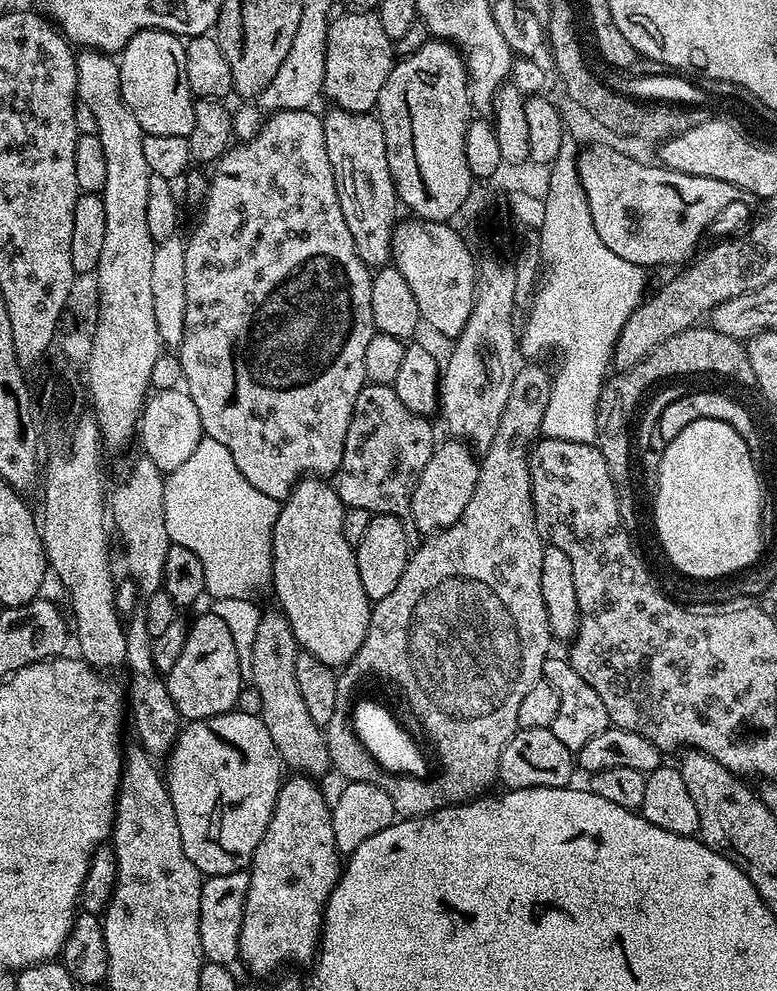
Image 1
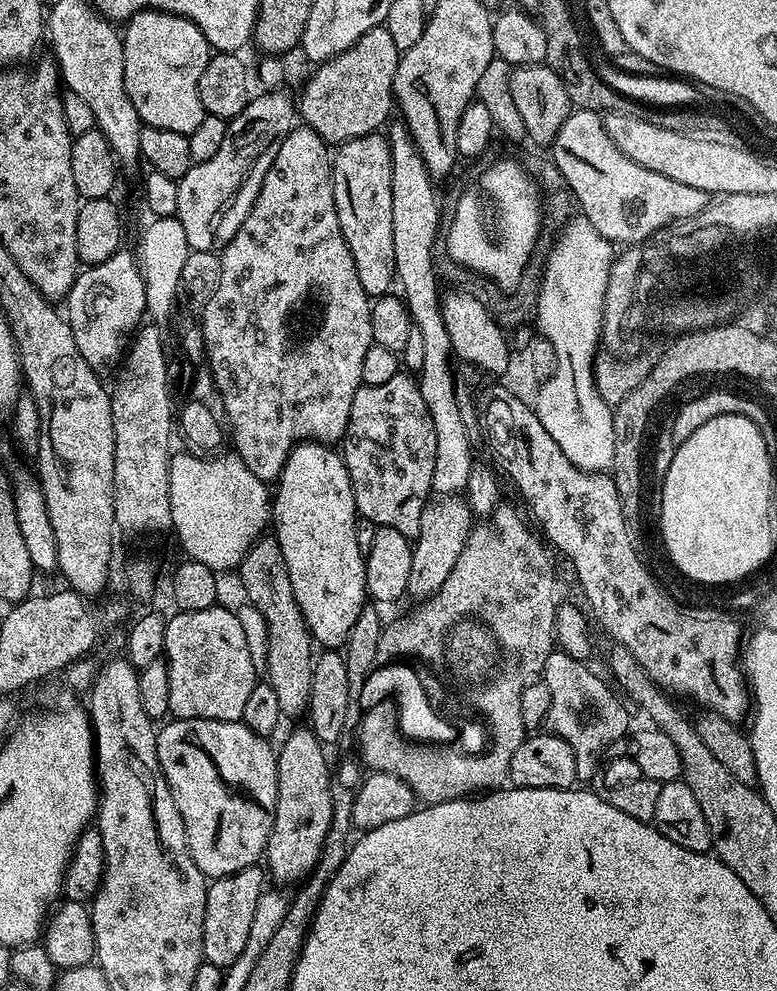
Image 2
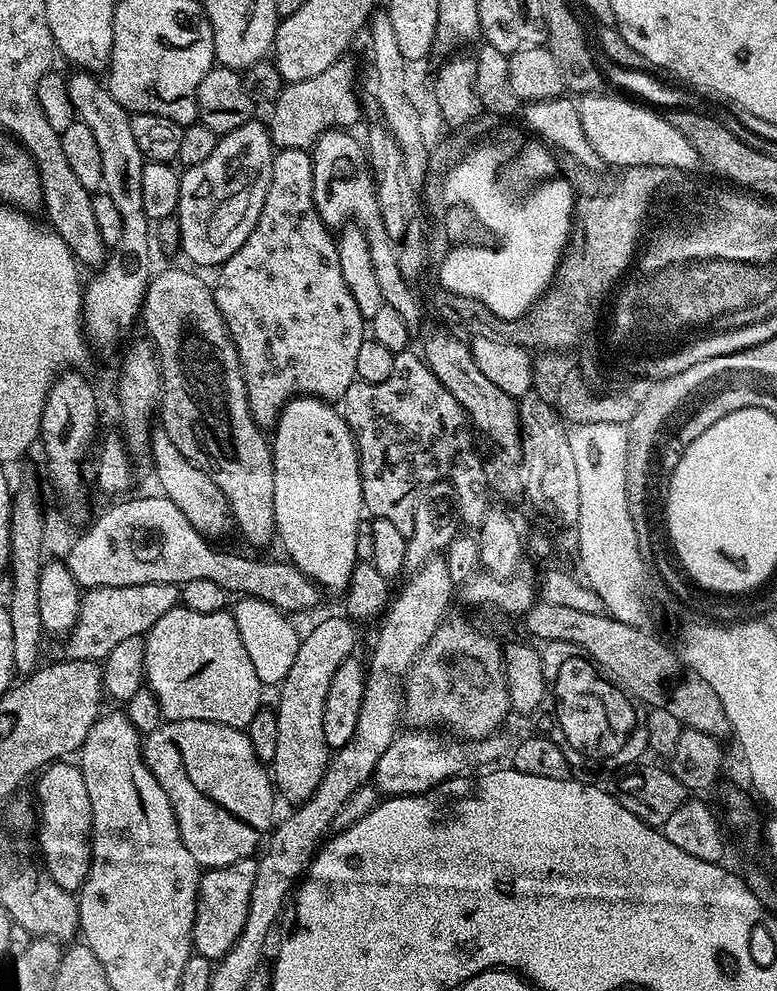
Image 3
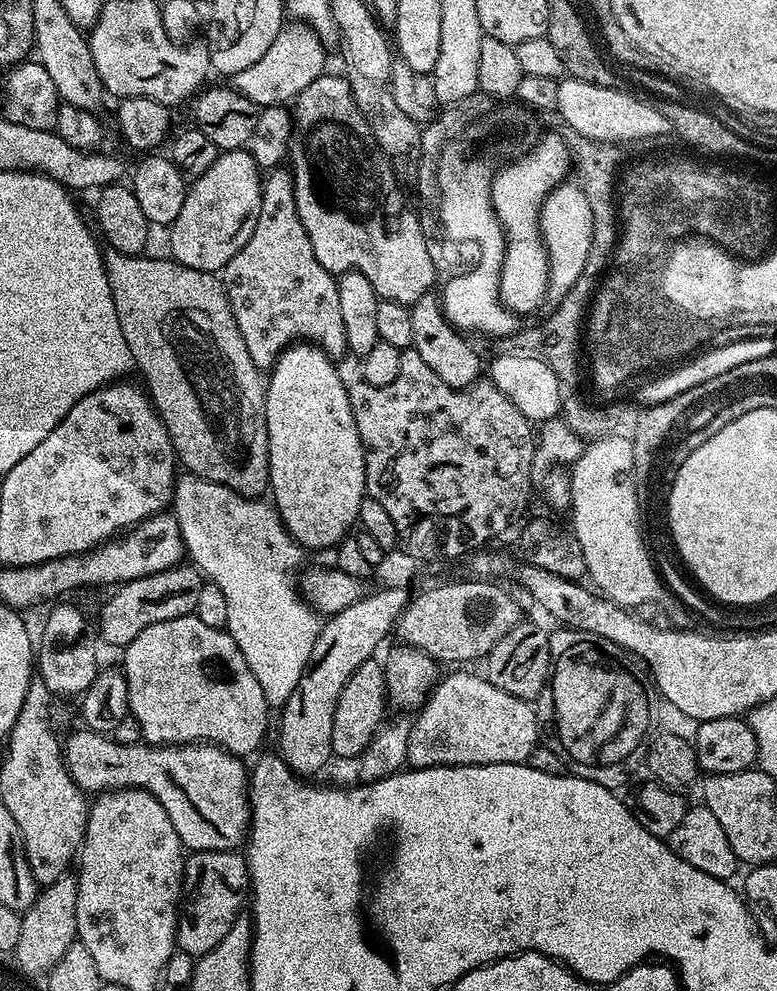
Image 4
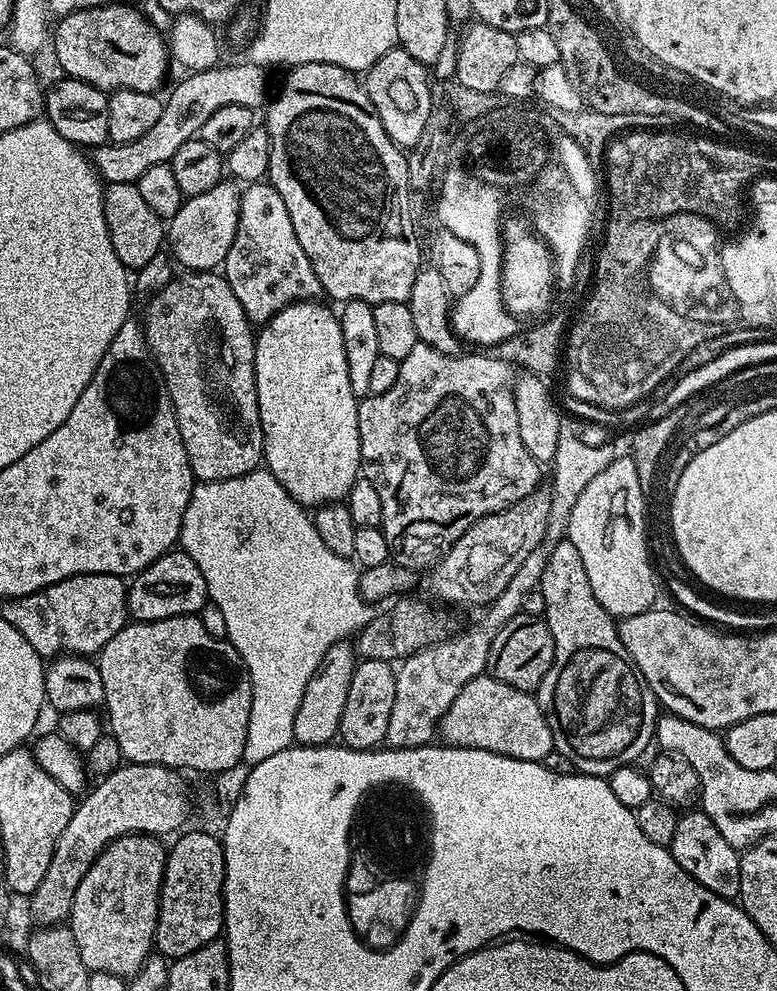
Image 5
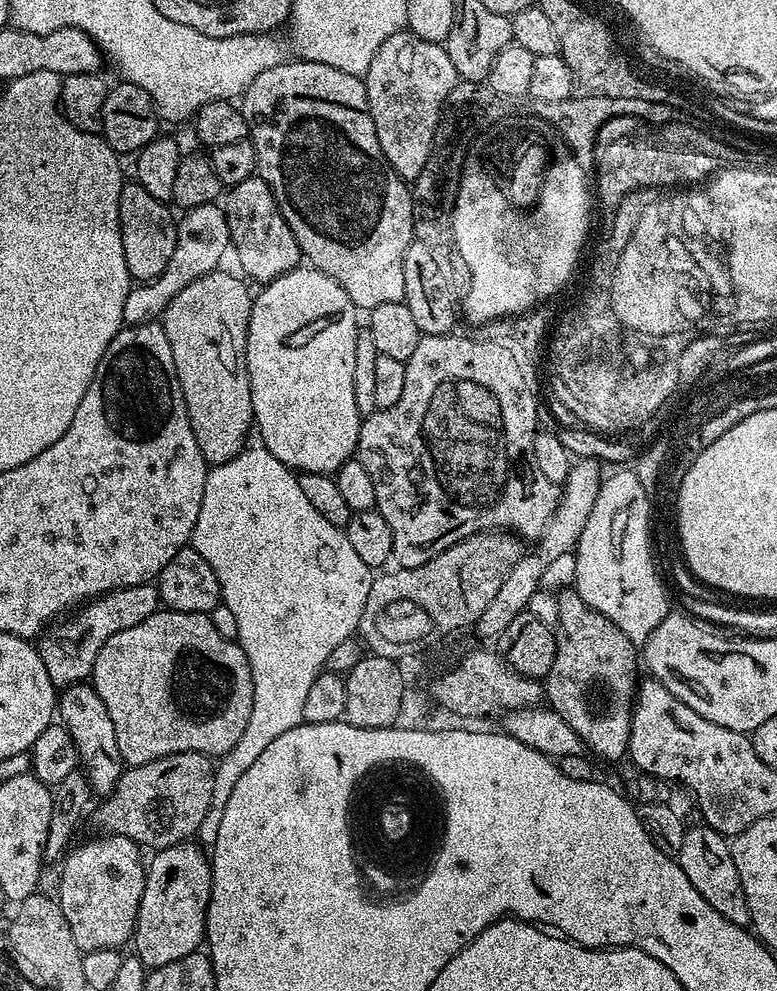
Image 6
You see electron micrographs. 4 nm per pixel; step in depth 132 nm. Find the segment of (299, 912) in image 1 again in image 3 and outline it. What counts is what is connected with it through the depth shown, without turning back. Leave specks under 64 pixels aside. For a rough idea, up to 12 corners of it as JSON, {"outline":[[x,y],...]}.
{"outline":[[357,625],[306,632],[278,688],[270,775],[312,797],[328,768],[326,690],[357,651]]}

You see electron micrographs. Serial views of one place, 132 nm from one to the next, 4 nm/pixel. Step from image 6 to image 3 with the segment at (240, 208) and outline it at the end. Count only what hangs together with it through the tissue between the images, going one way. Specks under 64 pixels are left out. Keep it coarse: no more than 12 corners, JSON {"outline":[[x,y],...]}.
{"outline":[[279,149],[216,305],[250,414],[336,402],[362,318],[311,155]]}

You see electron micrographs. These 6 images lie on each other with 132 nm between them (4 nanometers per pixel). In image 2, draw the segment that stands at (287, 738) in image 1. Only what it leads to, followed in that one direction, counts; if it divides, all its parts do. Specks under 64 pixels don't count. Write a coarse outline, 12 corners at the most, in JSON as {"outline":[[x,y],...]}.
{"outline":[[275,535],[238,573],[266,620],[266,683],[285,717],[303,717],[314,641]]}

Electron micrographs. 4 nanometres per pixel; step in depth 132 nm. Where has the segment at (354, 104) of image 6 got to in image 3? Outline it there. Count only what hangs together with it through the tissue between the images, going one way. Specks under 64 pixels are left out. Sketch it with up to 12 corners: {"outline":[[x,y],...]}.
{"outline":[[331,128],[310,149],[329,230],[366,234],[384,303],[419,329],[420,308],[379,213],[368,154]]}

